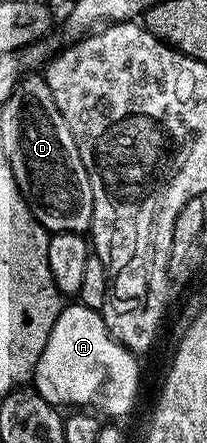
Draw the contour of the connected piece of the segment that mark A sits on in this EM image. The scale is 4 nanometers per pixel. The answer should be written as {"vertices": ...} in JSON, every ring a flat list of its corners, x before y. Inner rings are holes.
{"vertices":[[79,302,61,307,58,318,50,330,50,338,46,338,46,346,42,346,42,354,36,363,36,369,30,377,36,395,41,396,53,406,60,404,76,404,77,409,99,410,105,417,124,416,136,404,136,391,140,388,140,364,137,353,124,348,110,334,103,315]]}

